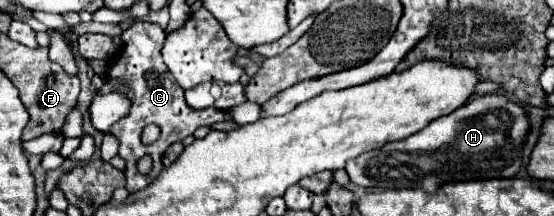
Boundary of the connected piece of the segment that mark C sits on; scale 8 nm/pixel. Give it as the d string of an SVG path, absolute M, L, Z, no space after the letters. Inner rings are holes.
M136 22L132 24L132 28L124 30L122 36L122 46L118 48L116 56L110 60L108 64L108 72L106 76L110 80L126 80L126 96L132 102L130 110L124 118L120 118L116 124L112 124L110 134L114 134L120 142L118 154L128 162L126 166L126 188L134 194L142 188L146 188L148 184L154 182L154 178L162 172L162 154L166 152L166 148L174 142L184 140L186 136L190 136L196 126L212 126L214 122L220 120L230 120L230 116L222 110L216 108L206 108L206 110L194 110L186 104L184 100L184 90L172 80L172 74L166 70L164 62L162 62L162 54L160 48L164 44L164 30L158 24L150 24L150 22ZM148 124L156 124L160 128L160 136L154 144L144 146L140 136L144 126ZM142 156L150 156L152 158L152 170L148 174L140 174L138 172L138 160Z

